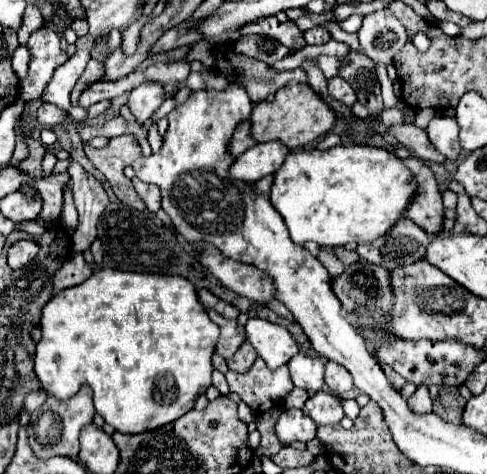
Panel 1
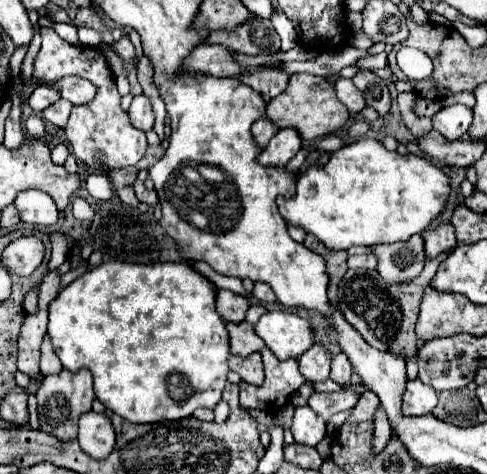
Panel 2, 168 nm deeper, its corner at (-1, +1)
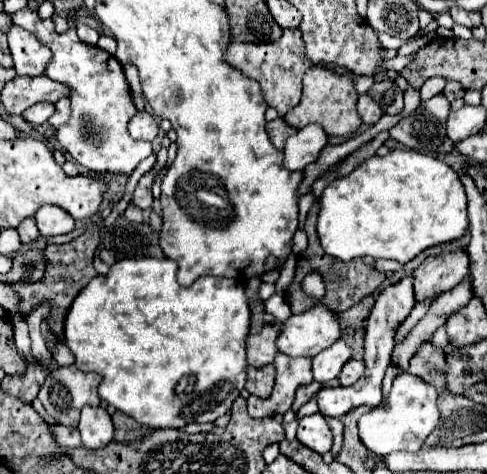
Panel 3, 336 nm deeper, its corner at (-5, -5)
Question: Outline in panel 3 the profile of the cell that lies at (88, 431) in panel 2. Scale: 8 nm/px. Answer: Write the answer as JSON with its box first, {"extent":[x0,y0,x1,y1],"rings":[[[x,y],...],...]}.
{"extent":[78,406,114,450],"rings":[[[84,406],[78,428],[82,434],[82,444],[90,450],[92,448],[104,448],[114,436],[112,418],[100,406]]]}

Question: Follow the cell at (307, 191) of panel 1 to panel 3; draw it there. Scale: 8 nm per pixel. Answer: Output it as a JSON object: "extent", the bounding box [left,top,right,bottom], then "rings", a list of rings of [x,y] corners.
{"extent":[318,150,468,264],"rings":[[[392,150],[382,158],[372,156],[348,176],[326,186],[320,196],[318,236],[324,252],[340,260],[372,256],[406,264],[426,248],[462,238],[468,230],[468,224],[466,194],[458,174],[446,162],[416,150]]]}

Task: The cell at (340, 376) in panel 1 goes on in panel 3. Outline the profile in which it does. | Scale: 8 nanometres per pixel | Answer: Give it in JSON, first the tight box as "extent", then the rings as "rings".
{"extent":[340,360,366,386],"rings":[[[350,360],[340,372],[340,384],[350,386],[350,384],[358,382],[362,378],[362,374],[364,374],[364,366],[366,366],[364,360]]]}

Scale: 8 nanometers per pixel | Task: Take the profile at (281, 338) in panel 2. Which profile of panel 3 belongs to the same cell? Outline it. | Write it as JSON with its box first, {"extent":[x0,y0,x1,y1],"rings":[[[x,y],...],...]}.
{"extent":[276,302,340,358],"rings":[[[318,302],[316,306],[308,308],[306,312],[290,316],[288,322],[282,324],[282,334],[278,336],[276,344],[278,344],[280,352],[296,358],[296,356],[316,356],[318,352],[332,346],[338,338],[340,338],[340,314],[334,312],[332,308],[324,306],[322,302]]]}

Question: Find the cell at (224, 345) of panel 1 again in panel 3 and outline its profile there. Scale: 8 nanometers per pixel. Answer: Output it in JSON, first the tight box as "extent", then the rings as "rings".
{"extent":[248,324,280,366],"rings":[[[266,324],[260,334],[248,336],[248,364],[250,366],[266,366],[274,362],[278,354],[276,338],[280,336],[280,324]]]}

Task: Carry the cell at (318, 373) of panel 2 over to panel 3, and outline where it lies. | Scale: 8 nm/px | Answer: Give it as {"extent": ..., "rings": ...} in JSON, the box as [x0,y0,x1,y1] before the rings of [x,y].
{"extent":[312,340,352,384],"rings":[[[344,340],[334,342],[330,348],[314,356],[314,362],[312,362],[314,380],[318,380],[320,384],[334,380],[350,358],[352,358],[352,348]]]}

